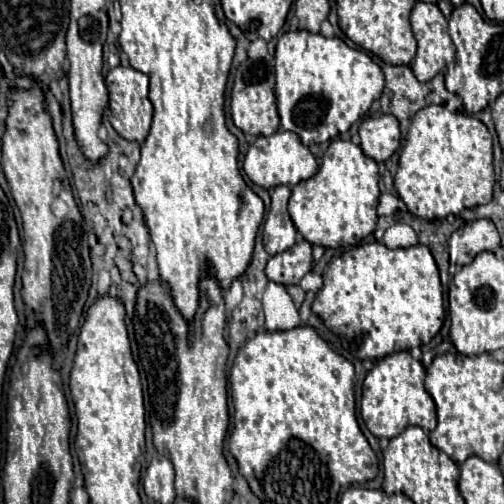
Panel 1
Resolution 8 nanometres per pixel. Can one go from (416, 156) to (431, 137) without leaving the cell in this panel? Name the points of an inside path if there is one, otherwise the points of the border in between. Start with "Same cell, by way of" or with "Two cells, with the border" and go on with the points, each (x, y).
Same cell, by way of (415, 155)

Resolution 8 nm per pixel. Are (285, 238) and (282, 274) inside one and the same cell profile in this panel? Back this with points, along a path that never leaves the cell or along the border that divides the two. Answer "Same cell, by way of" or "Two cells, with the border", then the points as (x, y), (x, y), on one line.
Two cells, with the border (272, 257), (275, 254), (280, 254), (281, 252), (285, 252), (285, 250), (291, 248), (291, 246), (293, 246), (295, 242), (298, 242), (299, 238)

